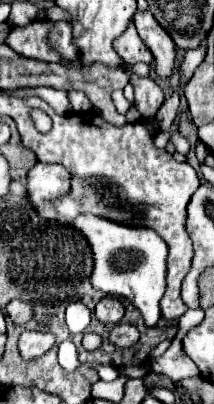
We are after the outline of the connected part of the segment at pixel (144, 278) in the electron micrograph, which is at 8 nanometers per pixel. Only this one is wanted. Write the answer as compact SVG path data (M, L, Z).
M80 214L74 222L70 222L88 242L94 254L94 270L90 276L92 288L104 292L108 296L122 296L126 298L142 316L144 324L156 326L160 320L158 302L166 290L166 256L168 246L164 240L156 236L150 228L128 228L100 216Z

